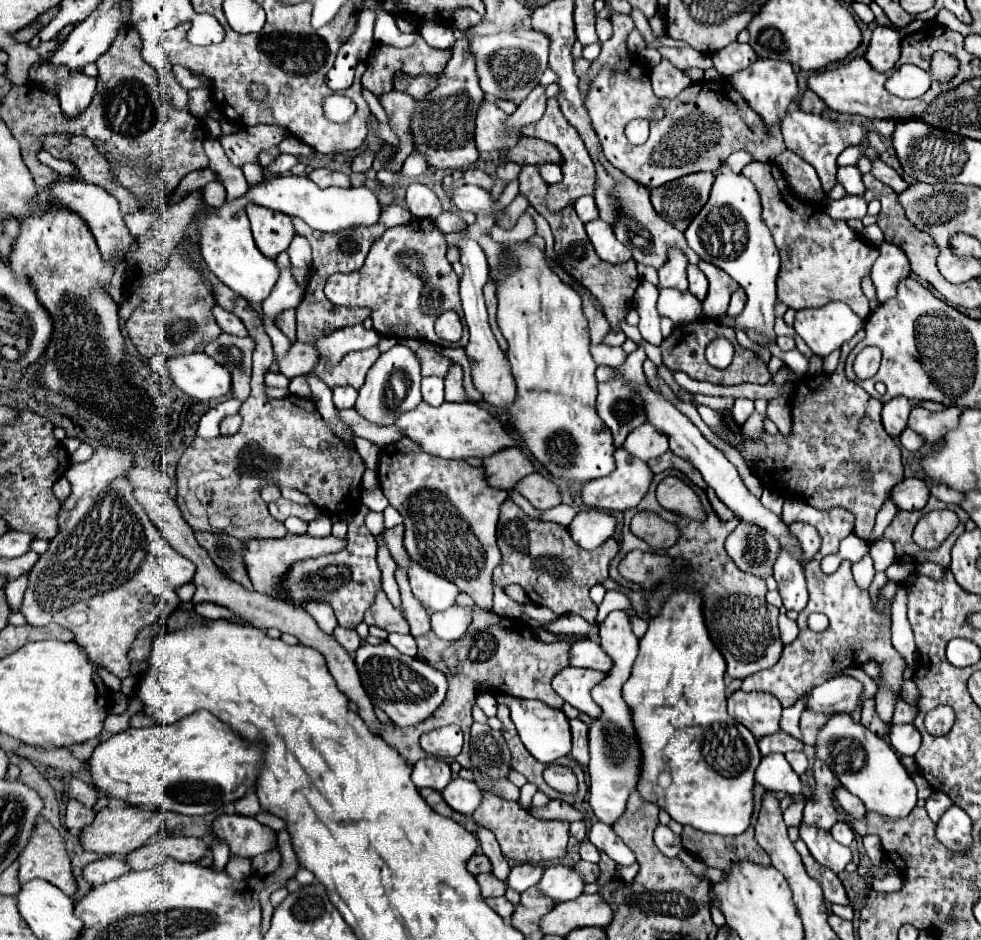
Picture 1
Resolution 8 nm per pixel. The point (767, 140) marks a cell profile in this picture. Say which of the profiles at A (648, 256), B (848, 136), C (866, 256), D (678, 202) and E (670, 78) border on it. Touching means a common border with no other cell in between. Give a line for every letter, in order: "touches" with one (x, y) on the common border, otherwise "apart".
A: touches (624, 173)
B: touches (782, 135)
C: touches (763, 162)
D: touches (681, 177)
E: touches (667, 97)

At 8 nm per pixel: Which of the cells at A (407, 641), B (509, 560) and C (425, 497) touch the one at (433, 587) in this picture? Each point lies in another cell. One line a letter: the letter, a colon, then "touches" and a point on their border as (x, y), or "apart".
A: apart
B: apart
C: touches (437, 575)

